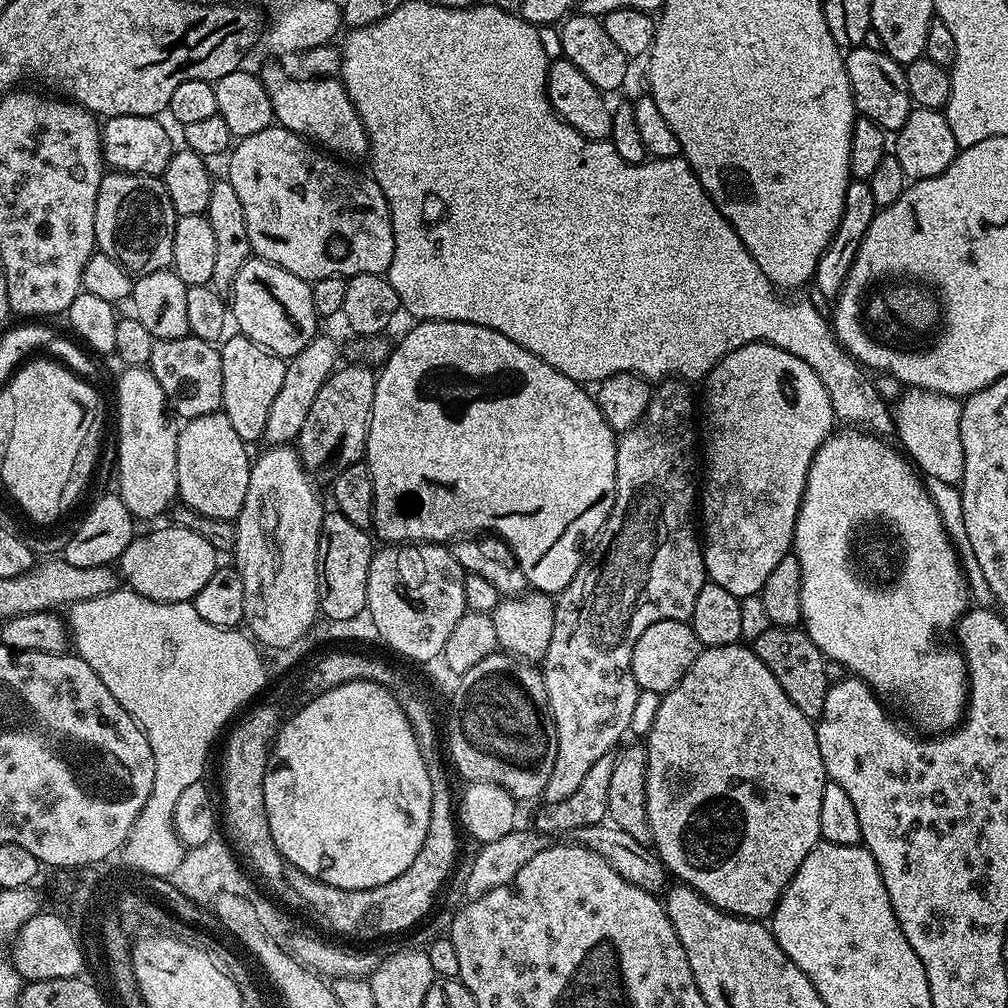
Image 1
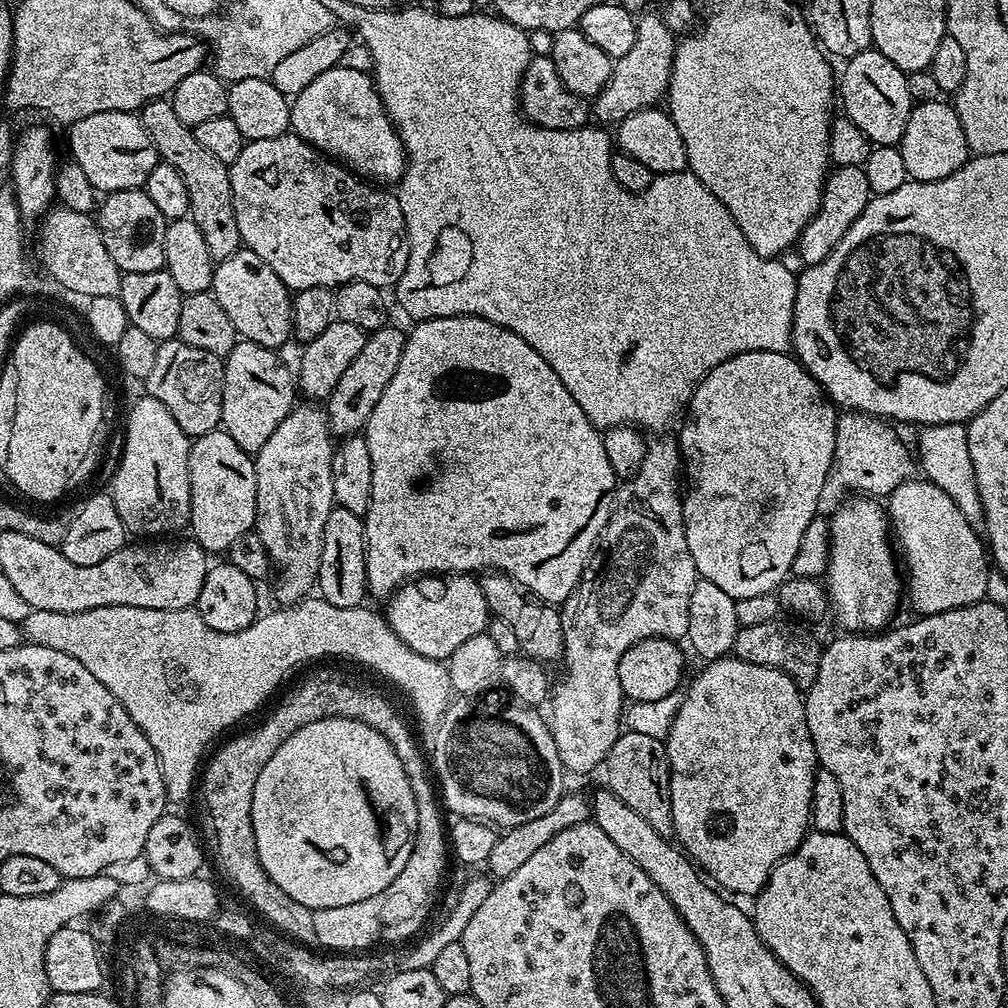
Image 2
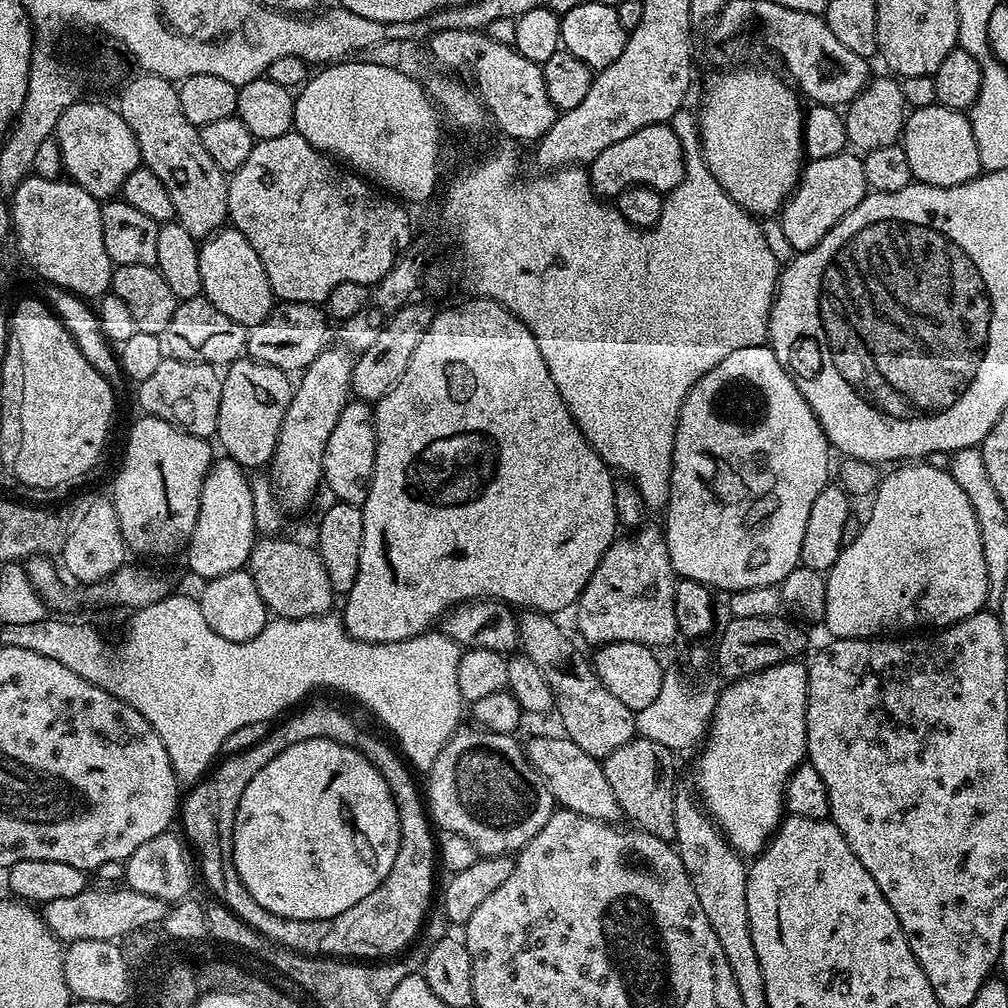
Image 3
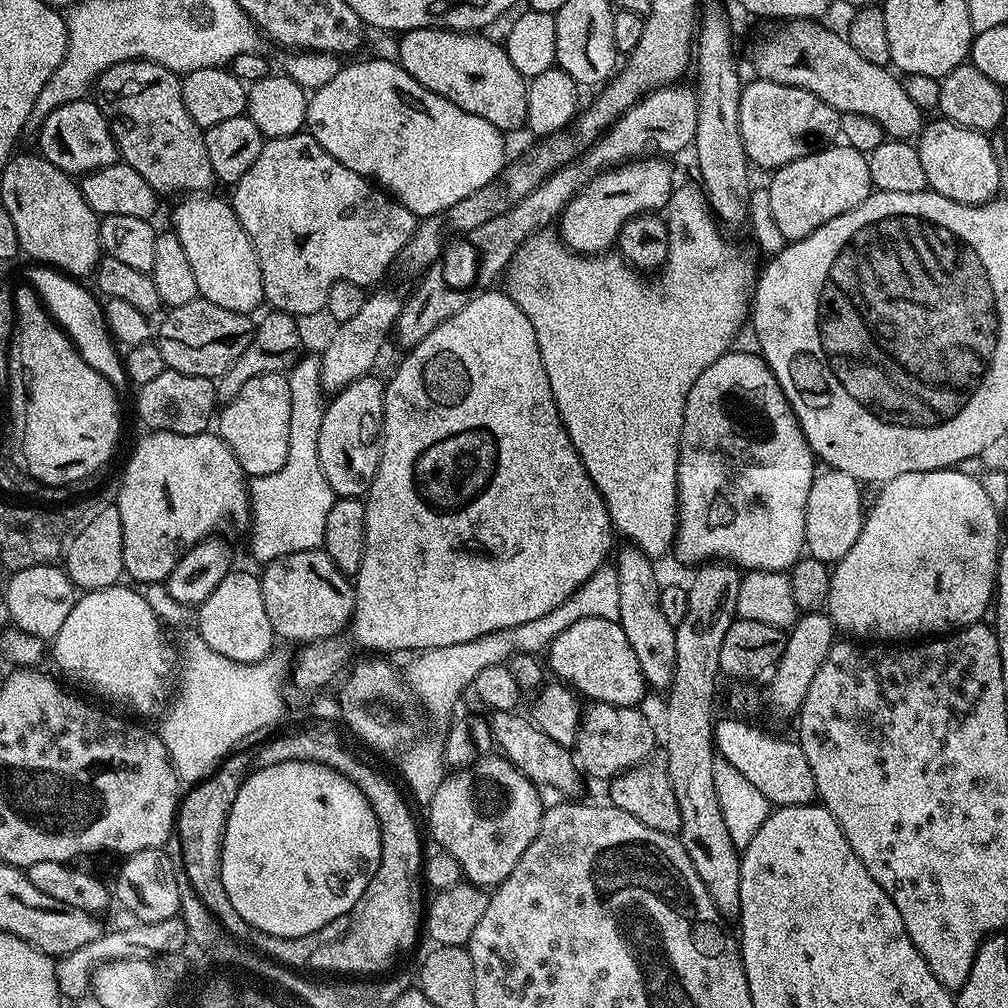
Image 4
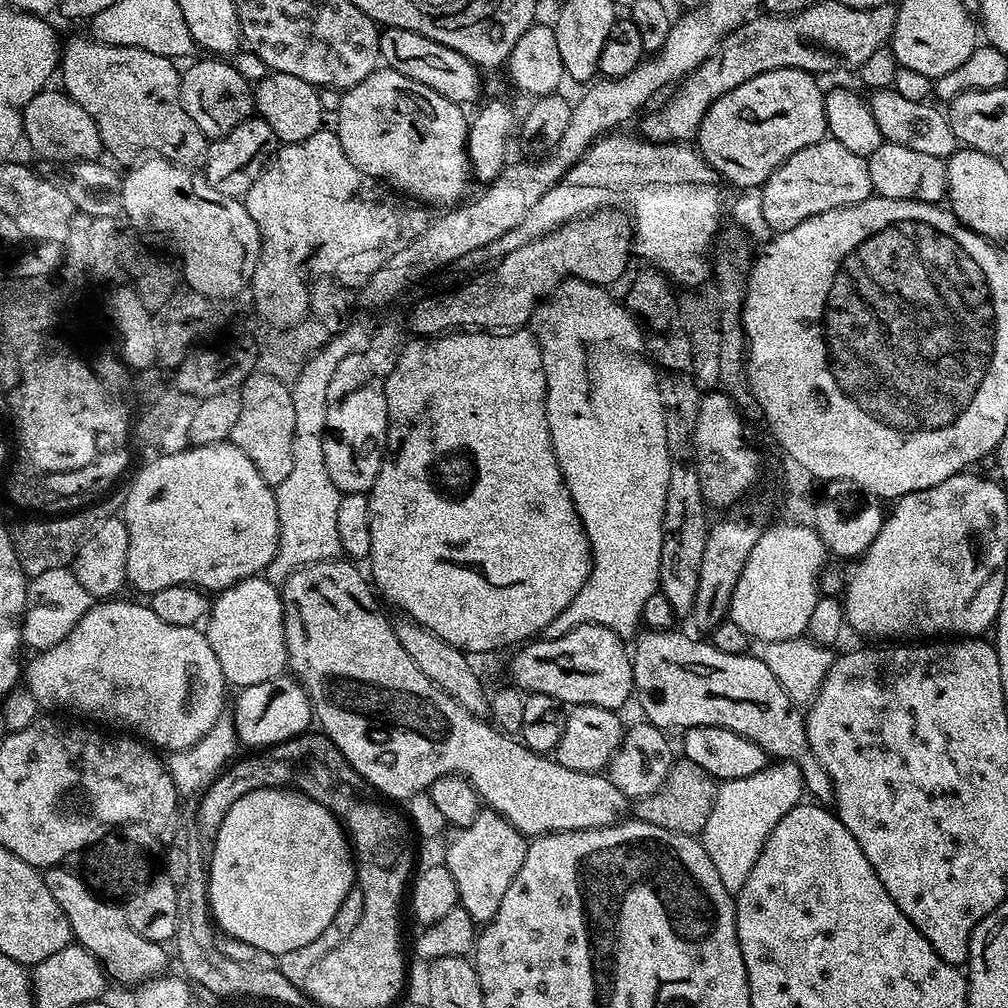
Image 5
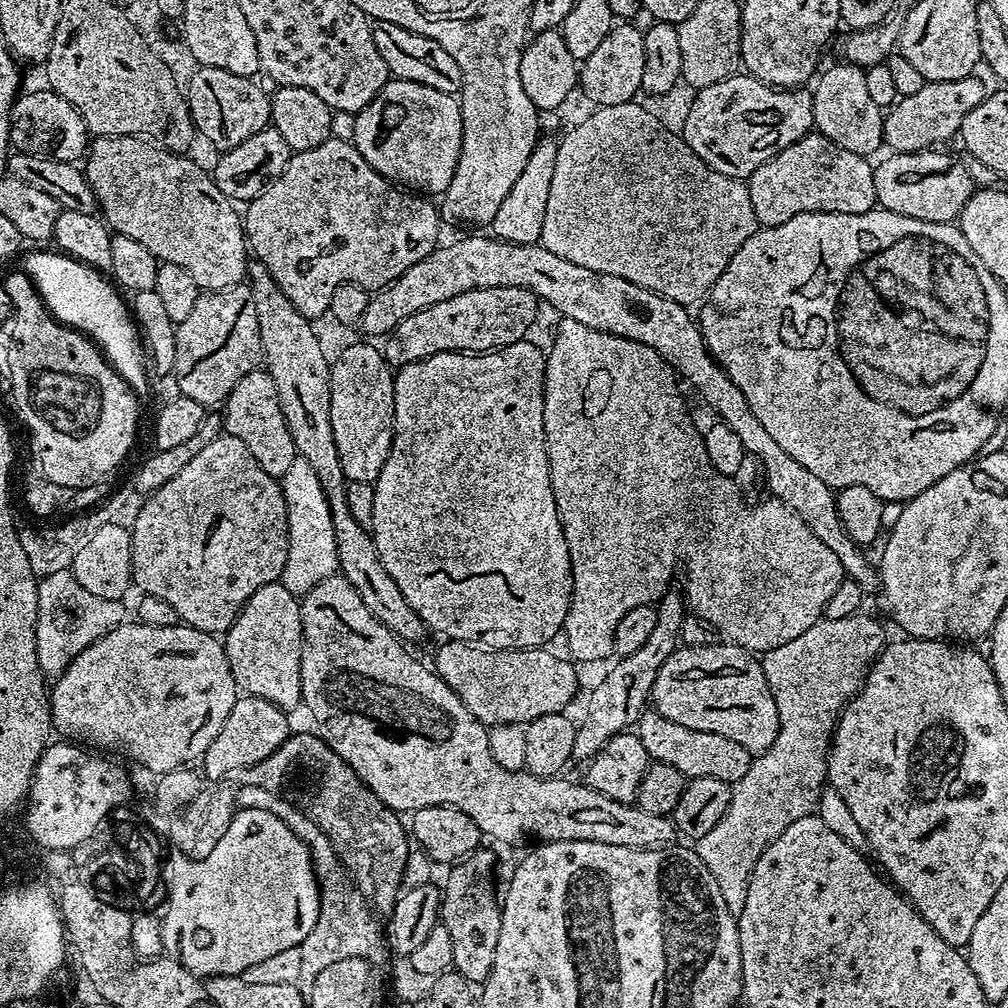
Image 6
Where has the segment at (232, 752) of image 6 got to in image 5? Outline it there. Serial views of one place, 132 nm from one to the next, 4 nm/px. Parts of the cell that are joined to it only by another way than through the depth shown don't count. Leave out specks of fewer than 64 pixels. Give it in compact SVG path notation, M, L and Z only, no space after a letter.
M281 674L266 682L246 686L235 693L236 705L230 719L236 728L236 739L248 750L272 750L296 736L303 736L313 727L312 703L300 681L291 674Z

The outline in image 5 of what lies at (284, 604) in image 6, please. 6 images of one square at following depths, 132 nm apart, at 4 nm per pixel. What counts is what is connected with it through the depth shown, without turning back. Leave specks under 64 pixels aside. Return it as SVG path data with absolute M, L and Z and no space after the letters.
M257 574L238 581L211 601L206 617L206 635L210 642L210 650L214 650L214 658L218 658L218 666L222 666L222 674L229 685L236 684L237 689L254 686L258 682L266 682L281 675L288 668L284 607L280 593L279 587L272 585L263 575Z

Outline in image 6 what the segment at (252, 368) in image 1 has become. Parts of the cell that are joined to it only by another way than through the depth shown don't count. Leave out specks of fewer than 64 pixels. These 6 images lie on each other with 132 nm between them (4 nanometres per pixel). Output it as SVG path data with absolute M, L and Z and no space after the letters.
M266 371L246 374L246 378L242 378L234 390L230 390L228 399L222 405L222 415L224 432L238 438L238 442L242 442L242 446L254 454L254 462L258 462L266 474L277 478L286 474L298 455L279 404L278 390Z

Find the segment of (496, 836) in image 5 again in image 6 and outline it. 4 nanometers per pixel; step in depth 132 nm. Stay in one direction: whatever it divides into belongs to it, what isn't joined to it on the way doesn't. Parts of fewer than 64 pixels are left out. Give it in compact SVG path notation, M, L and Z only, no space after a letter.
M484 846L451 868L448 881L442 884L439 923L449 931L450 943L454 945L451 967L469 984L480 986L490 974L490 966L494 966L494 950L498 950L498 930L502 926L502 900L492 881L496 856Z

